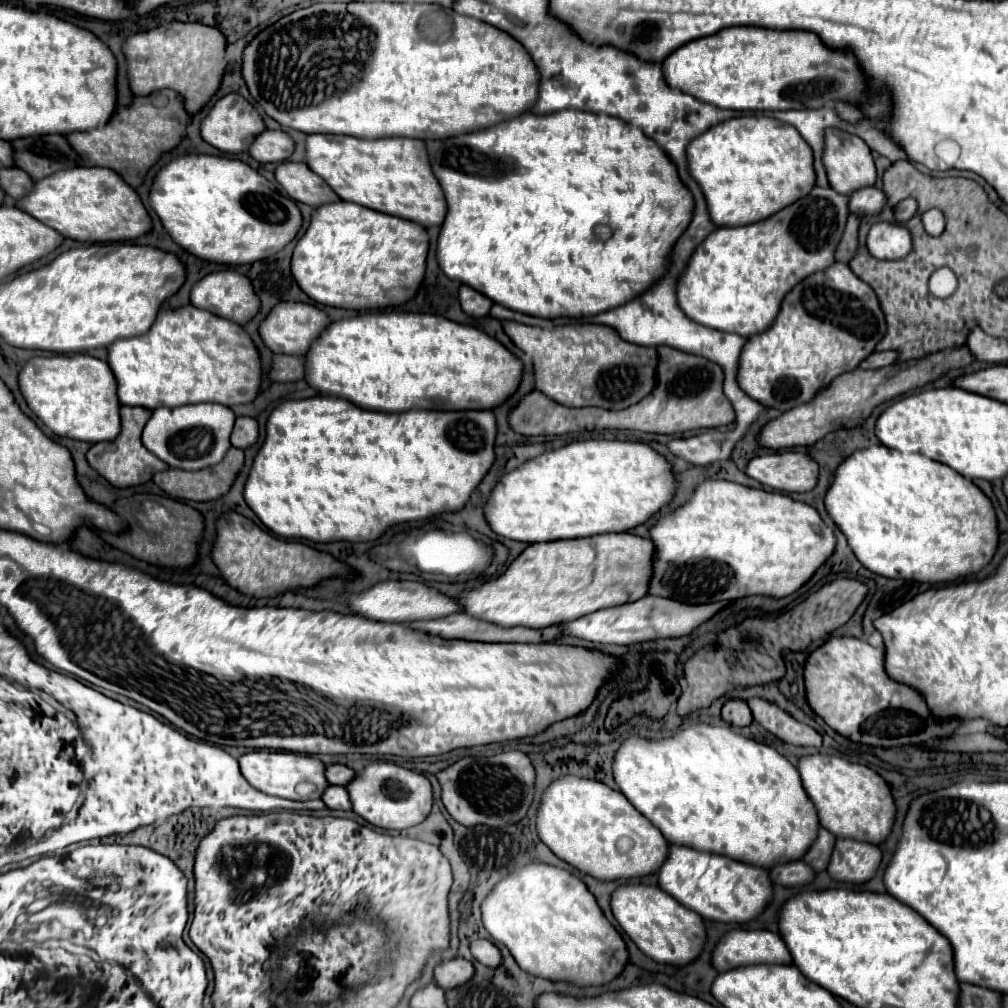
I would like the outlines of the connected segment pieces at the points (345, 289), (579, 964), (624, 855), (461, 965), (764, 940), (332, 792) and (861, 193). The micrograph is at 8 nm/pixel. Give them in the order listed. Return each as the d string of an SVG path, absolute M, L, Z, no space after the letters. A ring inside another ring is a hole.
M335 202L313 212L309 230L295 246L291 272L301 290L323 306L379 310L415 298L425 278L427 252L429 236L419 224L353 202Z
M529 864L503 878L481 904L489 934L505 944L517 964L539 978L571 982L579 988L613 982L629 962L621 934L601 912L587 886L567 870Z
M577 776L559 778L545 790L537 814L537 832L539 838L553 850L553 854L557 854L575 870L603 882L631 880L655 874L661 868L661 862L665 862L665 854L669 852L669 844L659 828L653 826L643 814L639 814L637 808L621 792L597 780L585 780ZM621 840L627 840L629 848L621 848Z
M463 958L449 960L439 968L435 968L435 980L443 990L453 990L457 986L463 986L465 982L469 982L469 978L473 978L473 974L475 974L473 964Z
M733 930L721 938L713 954L713 966L719 972L757 962L793 964L793 958L789 958L781 936L767 930Z
M329 786L323 794L323 802L333 810L351 810L351 802L345 786Z
M873 186L855 190L849 196L849 208L851 208L851 214L857 214L857 216L881 214L881 210L885 208L885 192Z

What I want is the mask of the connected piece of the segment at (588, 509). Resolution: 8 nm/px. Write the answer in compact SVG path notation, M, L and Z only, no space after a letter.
M583 440L567 444L559 450L551 450L505 474L505 478L493 488L487 500L485 516L499 536L529 544L597 536L603 532L627 532L647 522L653 514L667 506L673 500L677 488L679 482L675 478L671 462L651 446L643 442Z

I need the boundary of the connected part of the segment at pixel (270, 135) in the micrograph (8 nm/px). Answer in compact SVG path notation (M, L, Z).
M265 130L255 138L249 154L259 162L283 162L295 150L293 138L285 130Z

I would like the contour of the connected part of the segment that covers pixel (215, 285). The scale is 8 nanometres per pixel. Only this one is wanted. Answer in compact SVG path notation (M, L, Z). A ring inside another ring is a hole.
M223 270L223 272L213 272L213 274L207 274L205 278L201 278L195 286L193 286L193 292L191 292L191 302L193 306L201 308L201 310L209 310L221 318L227 318L227 320L233 320L237 324L247 324L249 320L255 318L255 314L259 312L261 308L261 302L259 302L259 296L255 294L251 282L247 276L235 272L235 270Z

